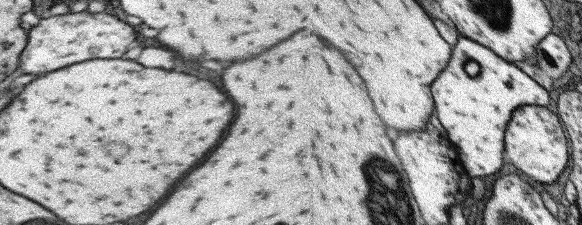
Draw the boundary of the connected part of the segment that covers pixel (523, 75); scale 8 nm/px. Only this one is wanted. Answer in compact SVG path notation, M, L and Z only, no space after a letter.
M464 35L454 49L448 70L434 84L434 96L438 100L440 120L448 128L472 176L490 176L504 168L506 130L514 112L526 105L555 106L552 92L517 62L506 60L494 49Z

